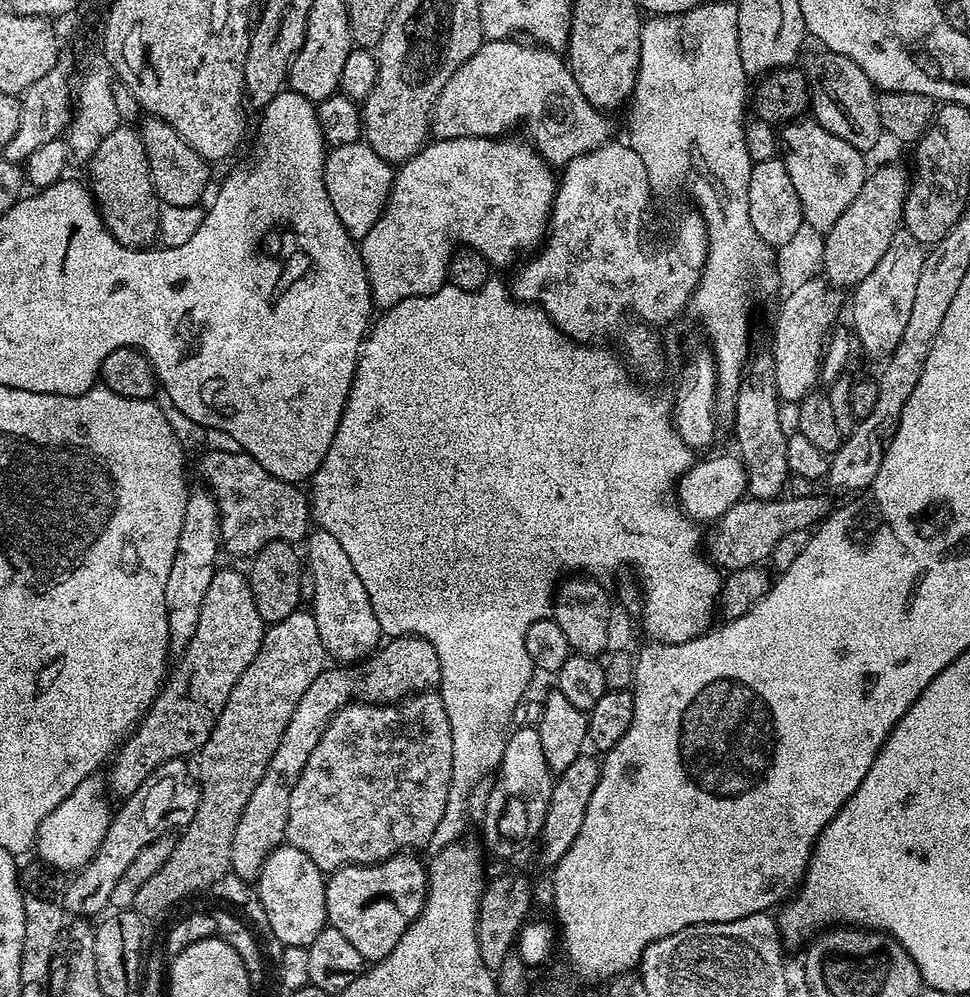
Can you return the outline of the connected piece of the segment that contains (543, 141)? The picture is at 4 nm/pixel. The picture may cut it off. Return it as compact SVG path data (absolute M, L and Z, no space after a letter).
M519 39L490 40L466 61L446 82L442 94L436 99L434 119L430 132L435 139L466 138L467 136L503 137L519 124L528 127L527 135L537 152L547 164L563 166L574 158L609 143L608 120L603 111L586 102L586 94L578 90L578 82L572 77L565 57L559 51L531 43L519 44Z

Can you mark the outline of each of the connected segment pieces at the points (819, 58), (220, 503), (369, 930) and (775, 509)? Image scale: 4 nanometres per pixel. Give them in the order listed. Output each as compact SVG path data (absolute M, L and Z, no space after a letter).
M820 50L817 56L809 58L806 75L810 89L810 112L816 123L830 130L830 134L838 134L842 142L850 142L850 146L860 152L871 153L871 148L882 137L876 85L866 78L866 74L862 74L859 66L850 62L850 58L827 50Z
M231 450L232 452L208 452L200 460L200 476L205 480L207 491L212 493L212 497L216 500L216 505L220 511L220 543L225 553L230 552L236 556L245 556L251 558L261 552L270 542L278 542L279 540L287 540L289 542L300 542L307 537L310 531L310 500L307 495L300 493L301 489L294 484L287 484L278 478L274 478L274 474L270 474L270 470L266 470L260 465L253 456L239 450Z
M401 854L381 864L351 864L327 877L324 889L328 924L352 943L365 961L385 960L424 908L428 870L425 861L416 856L419 855Z
M784 494L775 500L753 500L751 498L740 500L734 506L730 506L730 510L726 510L724 516L715 521L714 528L716 528L716 533L712 536L711 559L724 570L763 565L771 557L774 545L785 534L790 534L793 530L815 529L821 520L826 519L831 514L833 507L834 501L830 497L820 496L820 494L813 494L808 497L794 497Z

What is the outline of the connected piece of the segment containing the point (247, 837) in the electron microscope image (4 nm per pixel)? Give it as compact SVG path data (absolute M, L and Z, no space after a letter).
M398 636L389 639L387 643L367 661L368 672L341 670L336 666L325 667L318 678L310 682L306 694L302 694L302 702L298 702L298 710L294 710L294 714L290 716L278 750L274 750L274 758L270 758L266 766L266 774L262 774L262 782L254 786L254 794L250 794L250 802L246 802L242 818L238 818L238 827L234 830L234 846L230 850L231 871L235 875L249 882L255 881L264 869L268 855L285 843L292 787L298 782L310 754L314 754L318 738L322 738L326 726L332 721L334 714L338 714L338 710L352 701L394 704L414 692L439 689L442 662L438 662L438 654L429 640L424 640L421 636Z

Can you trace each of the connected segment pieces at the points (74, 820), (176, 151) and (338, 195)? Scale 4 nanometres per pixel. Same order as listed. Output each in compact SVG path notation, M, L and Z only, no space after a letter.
M93 774L78 782L78 786L74 786L74 794L58 802L58 806L54 806L54 810L42 818L42 826L38 826L34 852L40 855L39 863L57 873L67 874L75 873L89 864L98 846L102 846L102 838L106 838L106 830L114 815L113 805L108 805L108 800L110 796L103 775Z
M145 117L138 131L146 150L148 173L155 194L161 205L194 206L204 199L204 190L208 186L209 161L203 160L185 140L166 121L156 117Z
M366 142L338 144L325 155L324 181L330 206L334 206L338 222L346 226L353 240L358 242L366 234L370 234L370 226L374 226L384 213L392 189L393 175L393 165L374 154L374 150Z

